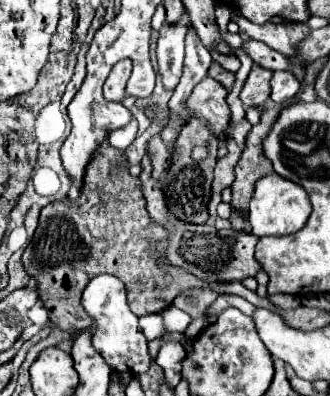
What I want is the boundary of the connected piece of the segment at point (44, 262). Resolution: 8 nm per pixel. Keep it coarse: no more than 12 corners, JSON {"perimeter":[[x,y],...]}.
{"perimeter":[[106,135],[78,199],[24,249],[50,321],[80,333],[94,275],[138,317],[204,281],[170,263],[126,151]]}

